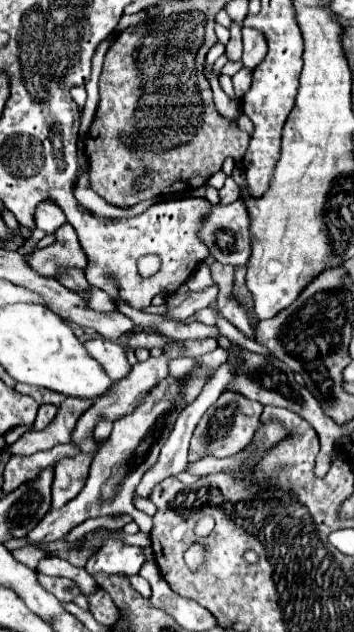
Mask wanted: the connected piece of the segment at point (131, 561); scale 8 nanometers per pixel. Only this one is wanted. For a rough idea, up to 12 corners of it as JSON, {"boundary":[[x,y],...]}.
{"boundary":[[111,531],[89,559],[89,573],[137,575],[143,549]]}

